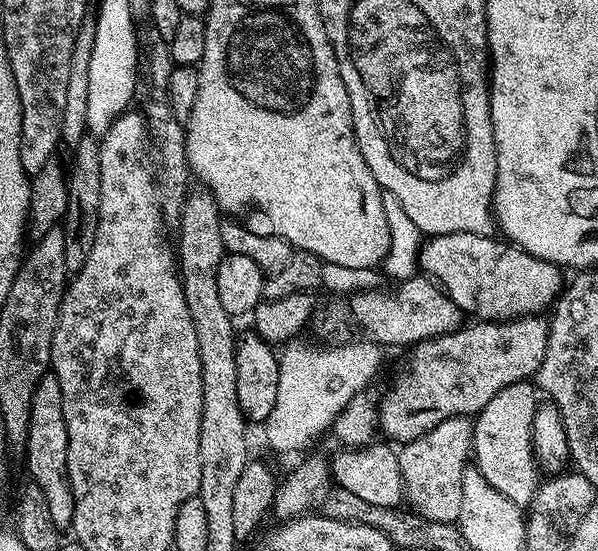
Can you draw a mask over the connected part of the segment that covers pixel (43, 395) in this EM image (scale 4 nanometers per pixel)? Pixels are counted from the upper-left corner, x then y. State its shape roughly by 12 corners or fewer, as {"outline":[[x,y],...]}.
{"outline":[[51,371],[34,387],[29,478],[50,515],[71,526],[74,495],[66,467],[62,387]]}

